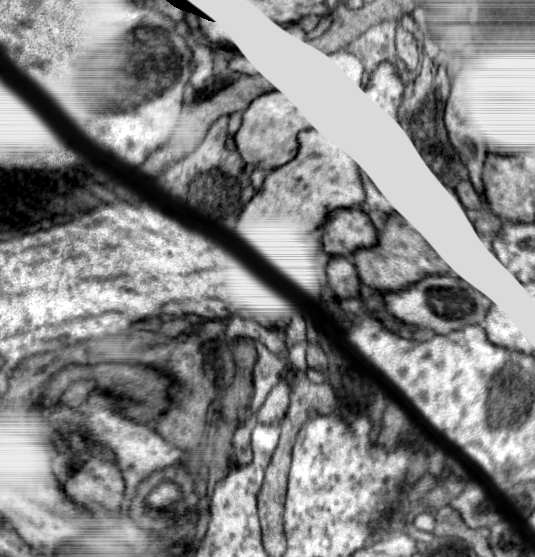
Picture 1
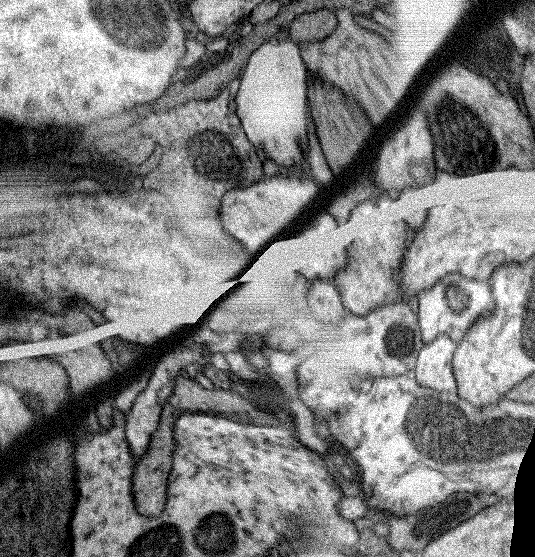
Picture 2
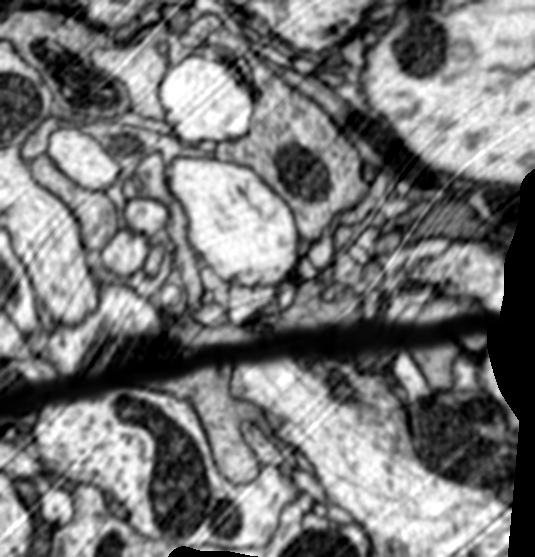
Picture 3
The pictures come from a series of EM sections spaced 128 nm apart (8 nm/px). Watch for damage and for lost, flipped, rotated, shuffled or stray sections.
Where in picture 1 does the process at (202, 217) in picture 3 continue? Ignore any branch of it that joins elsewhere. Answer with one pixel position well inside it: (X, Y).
(295, 198)

